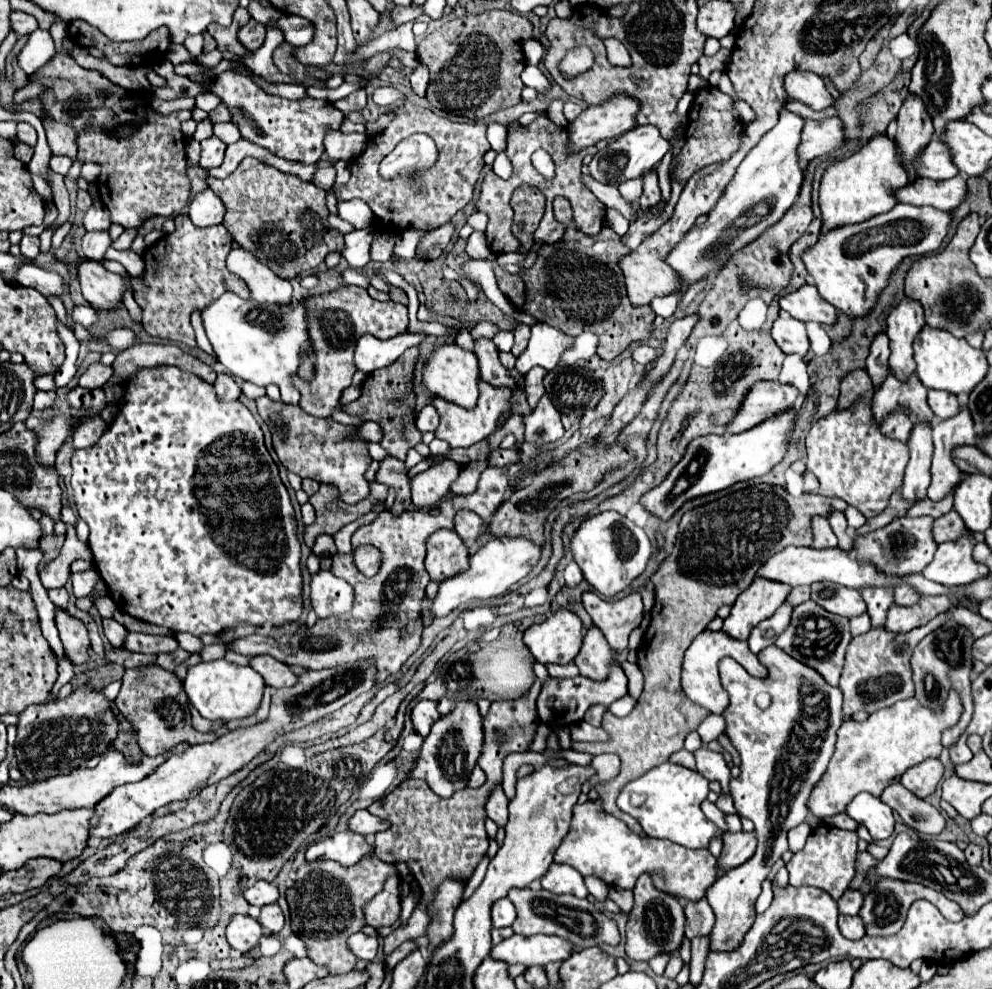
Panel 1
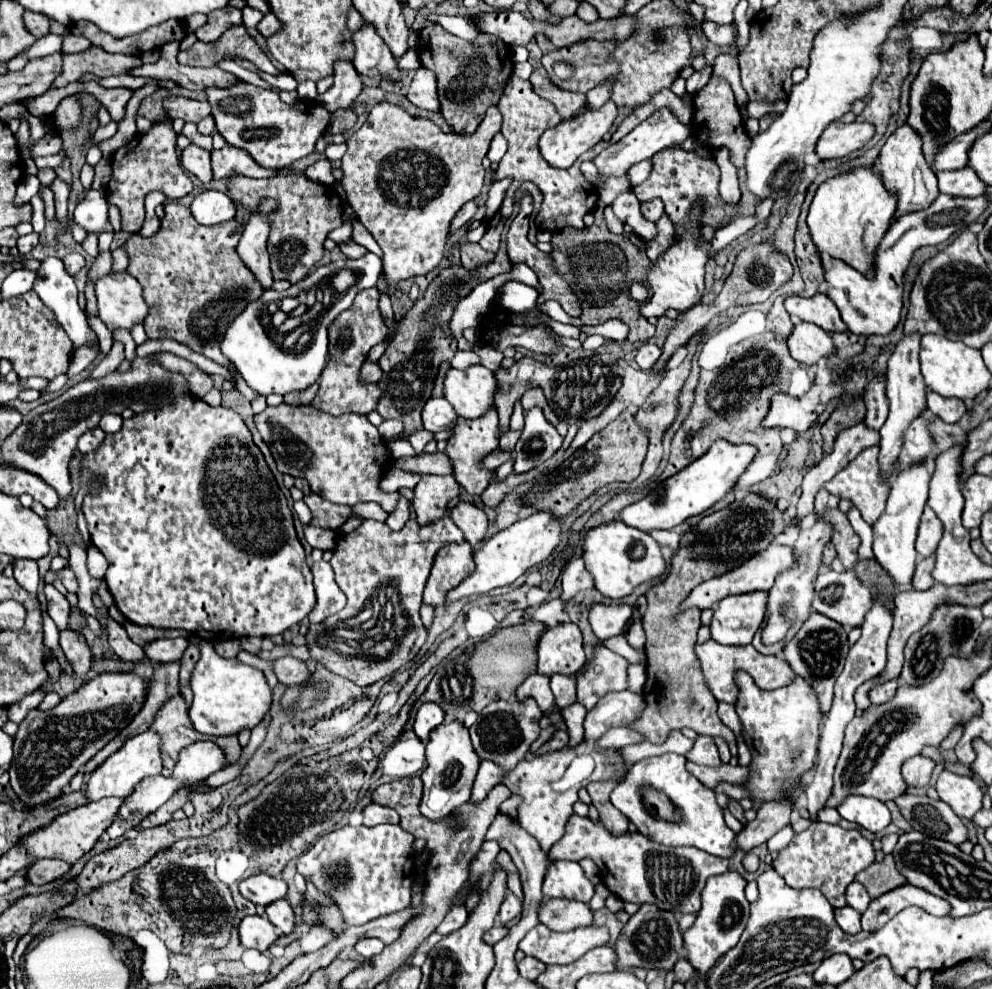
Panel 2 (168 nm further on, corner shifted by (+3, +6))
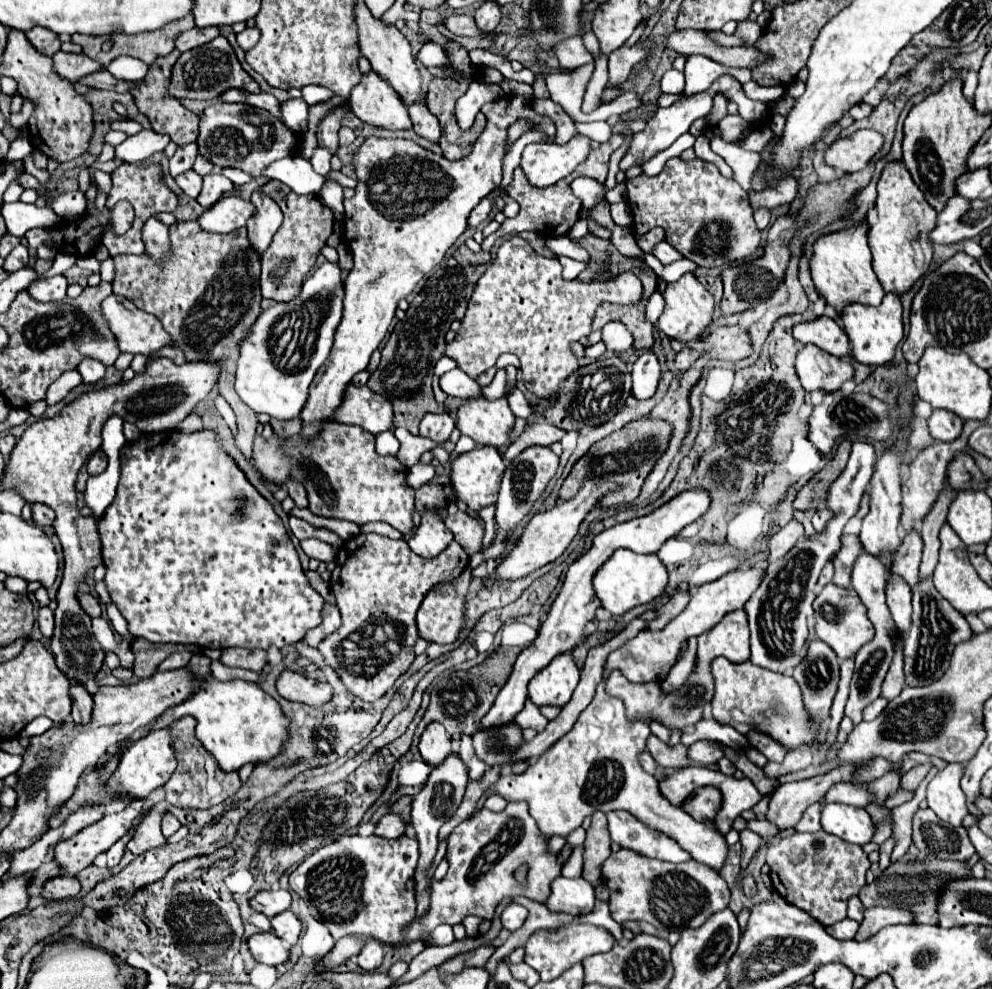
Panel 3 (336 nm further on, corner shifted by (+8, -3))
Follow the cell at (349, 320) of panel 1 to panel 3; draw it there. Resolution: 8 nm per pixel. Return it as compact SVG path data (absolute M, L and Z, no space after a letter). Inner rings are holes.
M353 382L345 390L345 398L341 406L333 414L333 422L355 424L371 434L379 434L383 430L391 430L391 414L393 406L387 398L379 396L373 390L359 390Z

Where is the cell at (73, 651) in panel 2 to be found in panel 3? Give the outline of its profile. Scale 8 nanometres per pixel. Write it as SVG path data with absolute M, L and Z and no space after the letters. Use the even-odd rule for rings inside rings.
M71 682L71 702L73 702L73 720L75 722L89 722L91 718L91 708L93 708L93 700L91 700L91 694L85 690L83 684L79 682Z

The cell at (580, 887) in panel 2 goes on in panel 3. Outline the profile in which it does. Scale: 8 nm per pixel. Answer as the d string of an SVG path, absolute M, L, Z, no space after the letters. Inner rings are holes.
M555 878L551 884L551 894L543 902L551 912L565 912L565 914L587 914L593 910L595 892L589 882L583 878Z

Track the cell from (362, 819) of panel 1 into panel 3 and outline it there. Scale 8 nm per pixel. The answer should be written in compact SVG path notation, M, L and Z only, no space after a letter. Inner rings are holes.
M385 814L375 824L375 834L383 838L399 838L405 834L405 824L401 824L401 818L397 818L395 814Z

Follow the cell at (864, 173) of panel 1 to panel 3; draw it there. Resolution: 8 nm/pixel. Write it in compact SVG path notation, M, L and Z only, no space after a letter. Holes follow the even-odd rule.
M861 220L853 224L851 228L823 234L813 244L813 258L811 258L811 278L815 282L817 292L829 300L829 304L841 312L845 304L851 300L861 304L877 306L881 304L881 298L885 296L885 290L873 270L873 254L867 244L867 220Z

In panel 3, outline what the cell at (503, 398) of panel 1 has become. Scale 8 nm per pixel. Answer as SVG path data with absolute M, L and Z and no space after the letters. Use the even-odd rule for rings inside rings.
M477 446L475 450L465 452L451 462L451 488L457 500L465 502L471 510L481 510L483 506L497 502L497 492L499 492L503 472L505 472L505 464L497 448Z

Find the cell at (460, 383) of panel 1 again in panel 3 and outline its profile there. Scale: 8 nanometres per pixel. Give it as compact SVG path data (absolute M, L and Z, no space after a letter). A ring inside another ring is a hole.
M483 394L479 398L467 398L455 414L455 428L461 434L471 436L477 444L491 444L499 448L509 442L509 430L515 416L505 396L497 400L487 400Z

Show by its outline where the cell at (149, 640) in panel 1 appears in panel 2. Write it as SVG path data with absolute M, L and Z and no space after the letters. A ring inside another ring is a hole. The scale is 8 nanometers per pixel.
M178 637L178 639L158 639L158 641L152 641L144 651L146 651L146 657L152 659L152 661L174 663L174 661L178 661L182 657L186 647L188 647L188 641Z

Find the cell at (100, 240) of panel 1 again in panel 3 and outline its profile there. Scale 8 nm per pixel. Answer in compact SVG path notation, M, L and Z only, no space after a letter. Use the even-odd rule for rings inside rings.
M53 276L53 278L43 278L35 284L31 284L27 290L33 298L41 300L41 302L59 302L67 296L67 278L65 276Z

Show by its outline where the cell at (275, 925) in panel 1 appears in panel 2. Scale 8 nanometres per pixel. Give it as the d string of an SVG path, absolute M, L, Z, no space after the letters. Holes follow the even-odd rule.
M280 899L280 901L274 901L272 905L268 905L266 915L272 921L272 925L276 925L284 935L294 931L294 925L296 925L294 923L294 911L286 899Z

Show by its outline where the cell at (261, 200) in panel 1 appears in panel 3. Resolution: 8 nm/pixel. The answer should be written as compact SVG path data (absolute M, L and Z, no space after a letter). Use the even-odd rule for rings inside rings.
M269 180L261 186L261 192L273 198L283 210L283 224L273 236L271 252L263 254L261 262L261 294L263 298L273 298L277 302L289 302L301 290L303 278L315 266L317 254L325 246L327 238L333 232L333 212L319 200L317 194L295 194L289 186L279 180Z

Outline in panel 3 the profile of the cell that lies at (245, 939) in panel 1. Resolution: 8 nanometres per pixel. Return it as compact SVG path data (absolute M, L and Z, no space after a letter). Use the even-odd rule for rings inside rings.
M257 932L247 938L247 946L253 954L253 958L261 964L277 966L287 962L289 948L273 934L273 932Z

